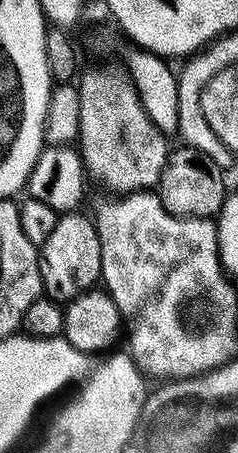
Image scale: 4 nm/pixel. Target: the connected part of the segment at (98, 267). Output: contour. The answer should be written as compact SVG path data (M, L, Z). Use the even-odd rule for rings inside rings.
M70 210L62 215L56 231L43 242L38 249L40 270L44 274L46 296L51 300L65 302L76 298L76 294L84 294L95 287L100 280L104 268L104 252L100 247L100 236L82 217L78 210Z

